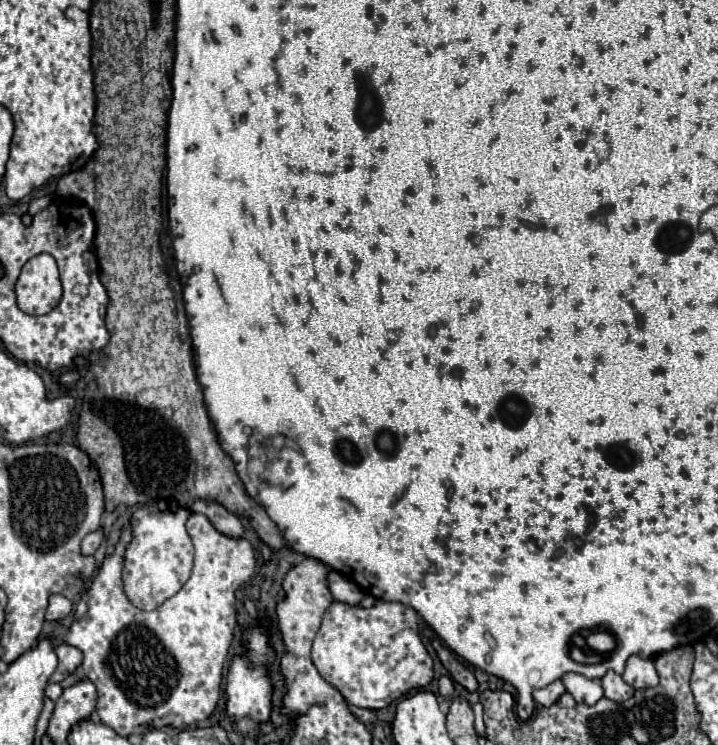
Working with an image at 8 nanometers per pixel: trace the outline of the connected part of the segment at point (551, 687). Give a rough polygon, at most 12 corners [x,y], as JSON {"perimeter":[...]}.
{"perimeter":[[560,680],[534,692],[534,700],[548,708],[564,692]]}

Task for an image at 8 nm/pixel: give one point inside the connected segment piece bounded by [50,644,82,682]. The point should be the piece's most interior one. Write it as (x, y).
(68, 658)

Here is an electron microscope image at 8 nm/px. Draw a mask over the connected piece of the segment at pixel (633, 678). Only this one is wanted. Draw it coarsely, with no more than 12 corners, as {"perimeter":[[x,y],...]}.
{"perimeter":[[630,656],[622,674],[634,688],[654,688],[658,674],[652,660]]}

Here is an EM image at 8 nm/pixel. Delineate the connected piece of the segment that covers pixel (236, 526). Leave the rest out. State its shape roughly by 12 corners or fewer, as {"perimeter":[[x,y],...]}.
{"perimeter":[[194,500],[190,510],[208,516],[224,536],[240,538],[240,520],[214,500]]}

